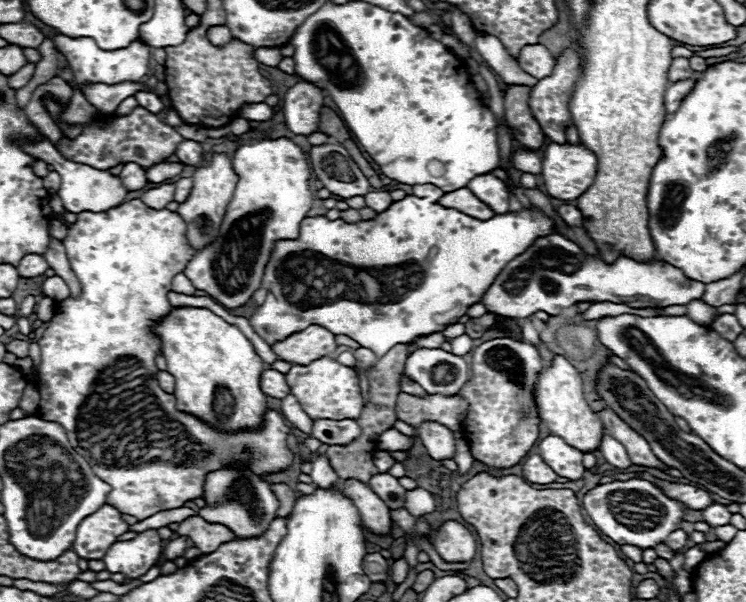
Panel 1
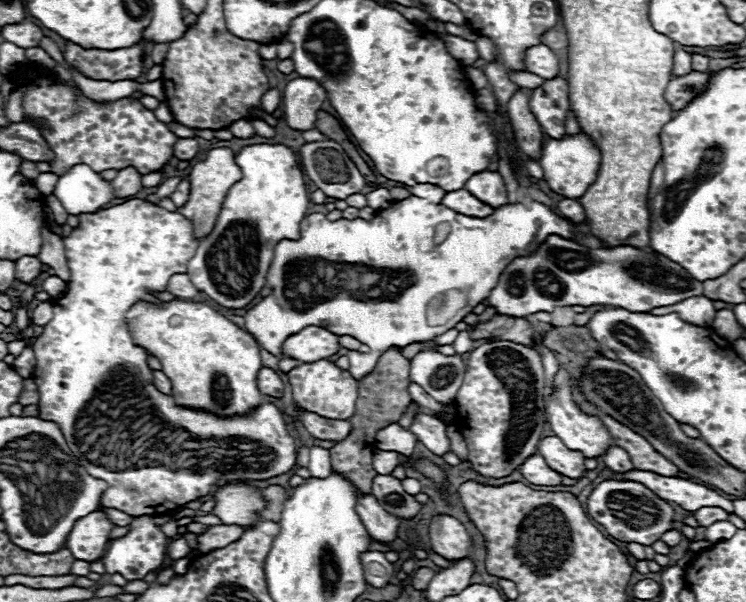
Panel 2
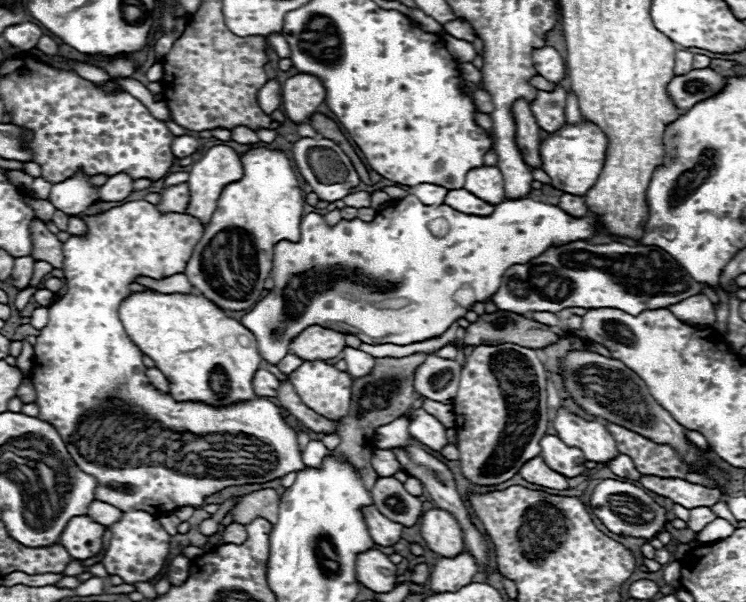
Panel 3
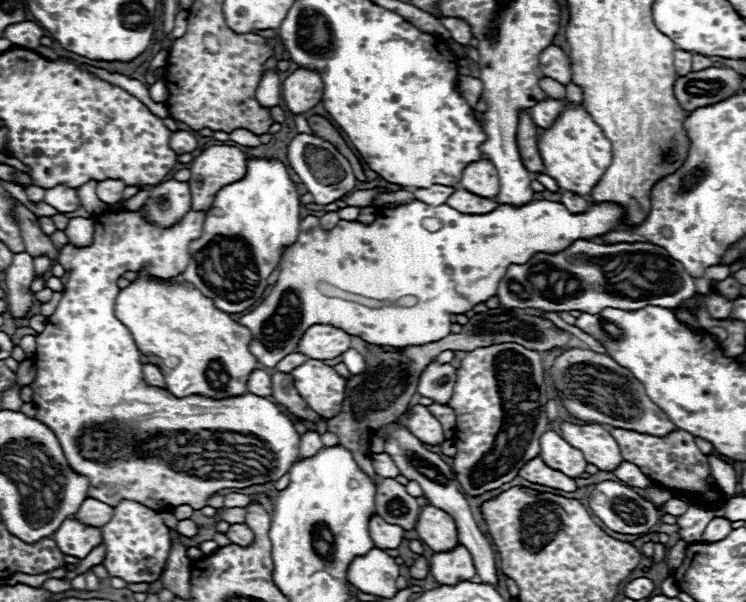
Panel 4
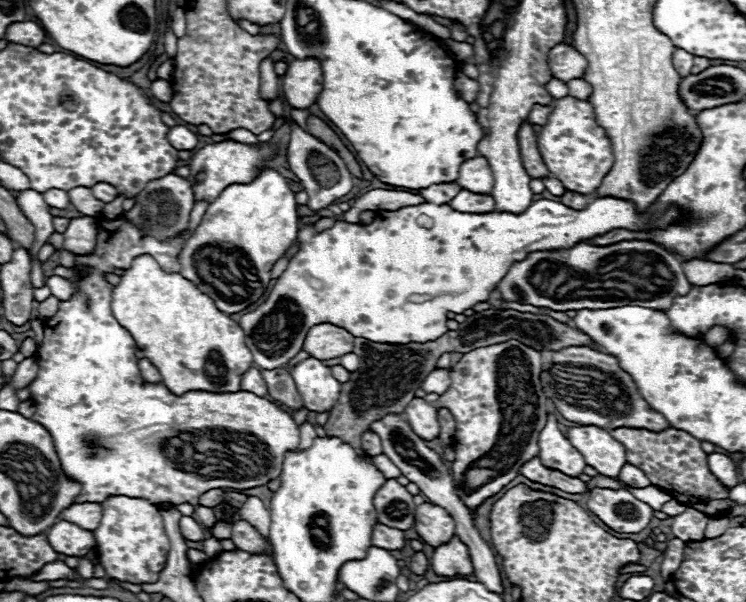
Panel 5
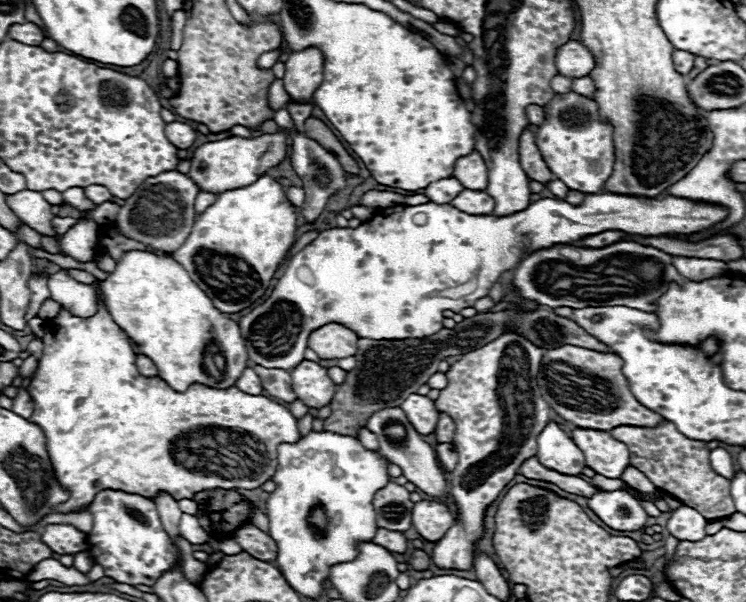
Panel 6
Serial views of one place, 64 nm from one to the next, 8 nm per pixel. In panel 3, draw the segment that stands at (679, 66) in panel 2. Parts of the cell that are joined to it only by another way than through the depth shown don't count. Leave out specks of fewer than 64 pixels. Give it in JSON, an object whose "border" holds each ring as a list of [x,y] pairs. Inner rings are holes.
{"border":[[[678,50],[676,52],[676,66],[674,66],[674,74],[682,76],[688,74],[692,70],[692,52],[688,50]]]}

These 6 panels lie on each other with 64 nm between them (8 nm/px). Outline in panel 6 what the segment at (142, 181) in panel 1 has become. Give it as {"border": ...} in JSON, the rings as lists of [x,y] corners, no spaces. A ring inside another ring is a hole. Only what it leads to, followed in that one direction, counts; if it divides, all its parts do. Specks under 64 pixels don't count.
{"border":[[[100,184],[86,186],[84,192],[86,192],[86,196],[88,196],[92,202],[96,202],[96,204],[102,204],[102,202],[108,202],[108,200],[114,198],[114,196],[106,190],[106,186],[100,186]]]}

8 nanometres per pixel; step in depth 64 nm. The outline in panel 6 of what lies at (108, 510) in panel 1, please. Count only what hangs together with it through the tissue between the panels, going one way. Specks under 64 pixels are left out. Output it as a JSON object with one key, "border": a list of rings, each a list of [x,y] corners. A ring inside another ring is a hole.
{"border":[[[48,524],[40,534],[42,542],[46,542],[56,554],[78,554],[88,550],[88,536],[72,524]]]}

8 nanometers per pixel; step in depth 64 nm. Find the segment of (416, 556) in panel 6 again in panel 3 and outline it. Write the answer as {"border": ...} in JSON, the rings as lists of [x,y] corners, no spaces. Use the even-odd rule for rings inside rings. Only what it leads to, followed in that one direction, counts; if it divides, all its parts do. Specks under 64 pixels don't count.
{"border":[[[418,564],[418,566],[412,570],[412,576],[410,576],[410,580],[412,580],[414,584],[426,584],[428,578],[430,578],[430,568],[428,568],[426,564]]]}

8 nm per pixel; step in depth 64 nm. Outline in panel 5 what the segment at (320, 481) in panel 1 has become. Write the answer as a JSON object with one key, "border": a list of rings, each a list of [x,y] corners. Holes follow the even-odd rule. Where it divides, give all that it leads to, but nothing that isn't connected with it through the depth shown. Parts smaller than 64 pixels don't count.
{"border":[[[302,424],[300,426],[300,450],[308,450],[312,444],[314,444],[314,438],[316,438],[316,430],[312,424]]]}

